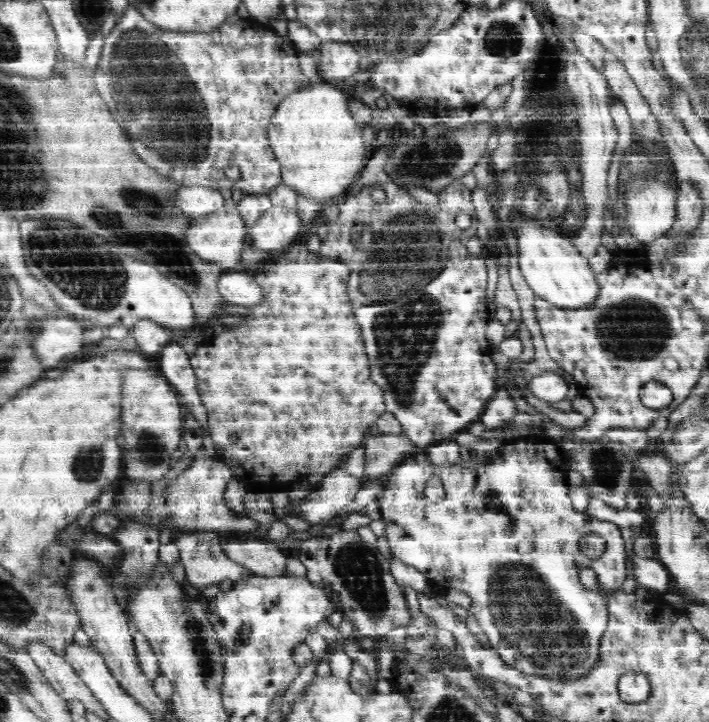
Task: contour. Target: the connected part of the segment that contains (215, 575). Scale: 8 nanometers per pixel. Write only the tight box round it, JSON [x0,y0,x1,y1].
[172,531,252,588]

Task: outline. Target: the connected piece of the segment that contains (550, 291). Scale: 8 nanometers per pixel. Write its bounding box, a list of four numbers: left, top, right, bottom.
[518,220,600,310]

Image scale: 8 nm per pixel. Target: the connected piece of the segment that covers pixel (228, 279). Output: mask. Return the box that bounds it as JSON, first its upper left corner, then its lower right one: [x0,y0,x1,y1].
[217,272,264,306]

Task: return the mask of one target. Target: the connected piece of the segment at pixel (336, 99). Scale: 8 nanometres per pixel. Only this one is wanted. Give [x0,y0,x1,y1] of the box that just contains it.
[267,82,368,204]

